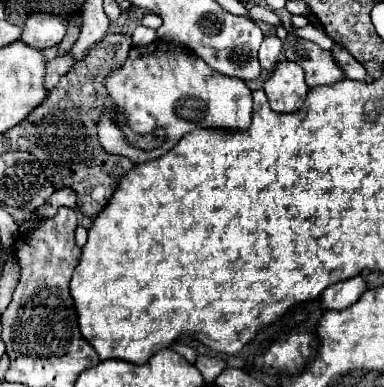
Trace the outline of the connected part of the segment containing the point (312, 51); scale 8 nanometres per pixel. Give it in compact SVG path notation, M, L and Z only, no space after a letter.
M282 28L278 32L278 36L284 42L286 60L292 60L304 68L308 88L334 84L344 78L340 66L334 62L332 54L328 50L322 50L318 44L314 44L310 40L302 40L302 38L288 40L288 34Z

